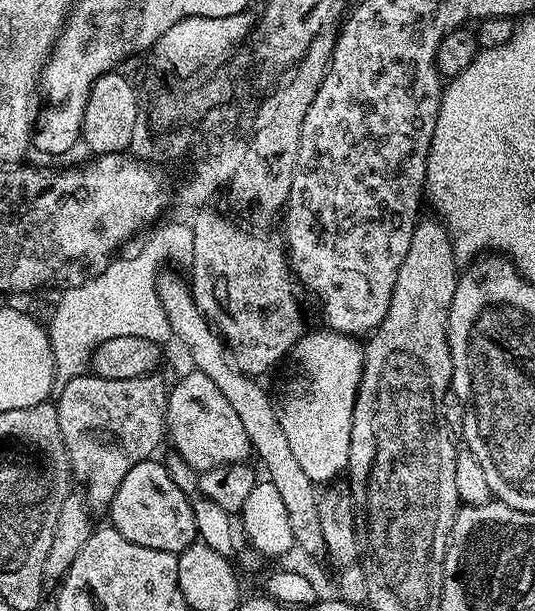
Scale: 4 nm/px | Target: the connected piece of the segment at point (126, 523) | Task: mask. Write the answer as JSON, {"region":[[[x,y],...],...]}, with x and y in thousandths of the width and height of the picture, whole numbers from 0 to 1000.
{"region":[[[286,750],[258,756],[258,763],[228,782],[228,795],[221,795],[206,833],[206,858],[228,881],[243,881],[243,887],[258,887],[258,894],[335,907],[368,889],[363,835],[355,813],[325,795],[325,782],[318,782],[312,764],[295,755]]]}

